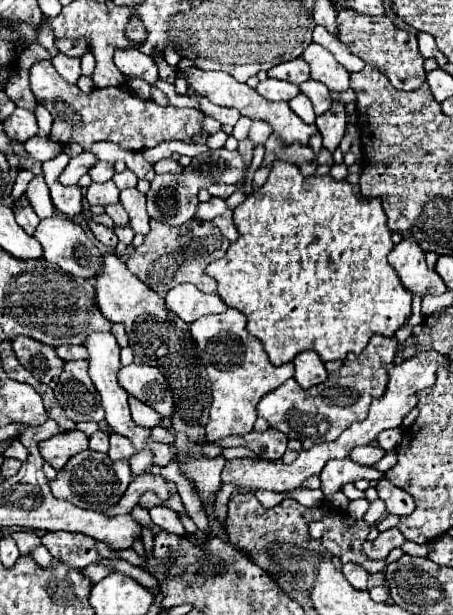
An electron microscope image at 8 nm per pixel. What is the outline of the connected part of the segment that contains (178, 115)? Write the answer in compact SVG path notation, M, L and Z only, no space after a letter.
M49 59L37 61L29 69L29 85L37 101L47 107L53 115L51 139L59 143L79 143L83 149L91 149L97 141L111 141L129 151L141 151L155 147L163 141L181 139L191 143L191 137L203 129L205 115L199 109L181 109L181 107L161 107L153 99L139 99L127 85L93 89L93 93L81 93L77 85L65 83Z

